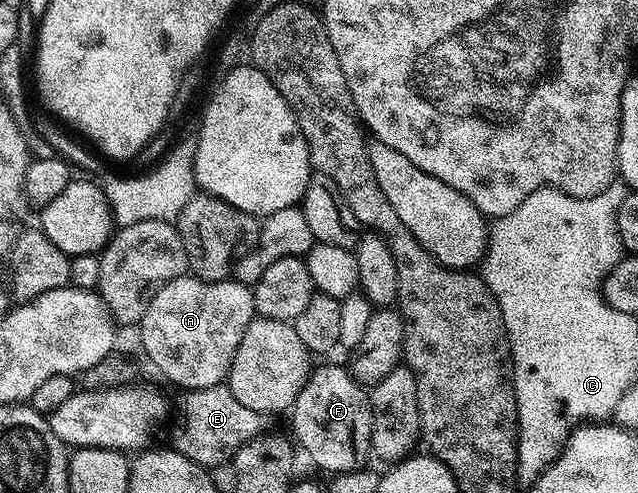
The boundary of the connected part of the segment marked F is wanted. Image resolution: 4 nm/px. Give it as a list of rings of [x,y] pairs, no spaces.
[[[344,364],[341,365],[321,365],[310,372],[308,379],[305,380],[305,386],[303,391],[299,391],[299,395],[295,399],[293,408],[291,410],[291,416],[293,416],[293,433],[297,436],[297,441],[299,444],[305,448],[305,453],[318,465],[321,469],[326,469],[326,474],[336,475],[338,473],[350,473],[356,469],[366,468],[367,462],[365,461],[371,457],[371,447],[372,447],[372,403],[370,401],[370,394],[367,392],[366,386],[360,385],[357,380],[348,371],[348,368]]]

